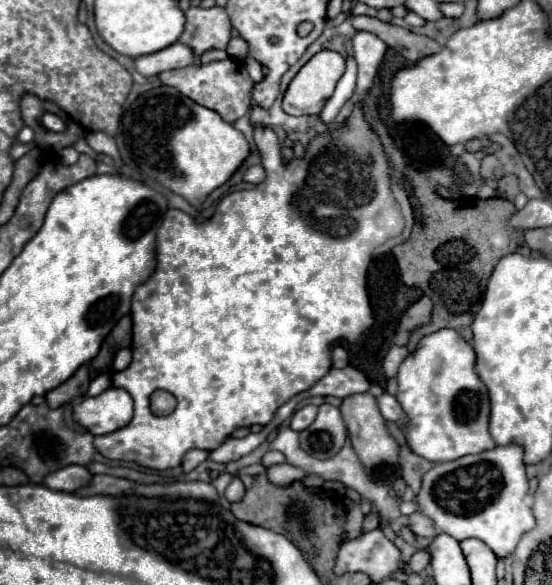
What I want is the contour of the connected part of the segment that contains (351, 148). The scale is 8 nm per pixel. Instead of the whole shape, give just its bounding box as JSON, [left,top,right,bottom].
[95,105,403,471]

